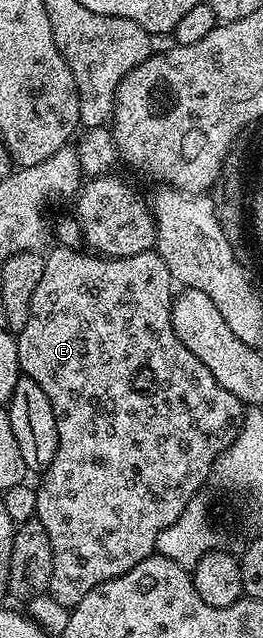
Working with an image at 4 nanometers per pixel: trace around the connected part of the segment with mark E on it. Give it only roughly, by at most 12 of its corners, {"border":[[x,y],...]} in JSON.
{"border":[[55,246],[17,333],[53,406],[51,599],[152,556],[243,401],[152,250]]}

